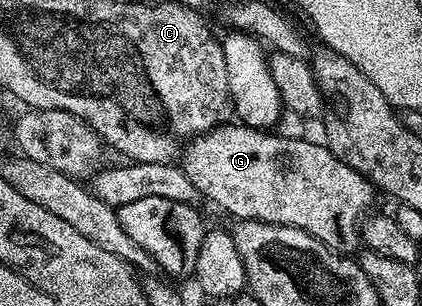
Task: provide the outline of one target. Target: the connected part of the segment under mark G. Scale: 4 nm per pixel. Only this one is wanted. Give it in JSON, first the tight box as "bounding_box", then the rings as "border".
{"bounding_box":[182,122,374,254],"border":[[[229,122],[221,124],[219,128],[211,128],[211,130],[205,132],[204,135],[197,136],[187,141],[186,147],[182,153],[182,167],[186,177],[194,184],[199,195],[203,197],[204,200],[206,198],[210,203],[217,204],[222,211],[229,212],[232,218],[236,220],[257,220],[258,222],[277,224],[278,226],[294,226],[295,228],[300,228],[306,234],[318,238],[318,242],[322,242],[327,248],[332,249],[334,252],[341,254],[355,253],[362,244],[360,236],[362,217],[371,209],[368,207],[372,204],[372,192],[374,193],[374,186],[372,183],[362,174],[358,174],[358,170],[346,166],[346,162],[339,160],[323,143],[315,144],[312,140],[291,140],[288,136],[272,135],[276,134],[268,130],[249,128],[248,125],[243,122]]]}

